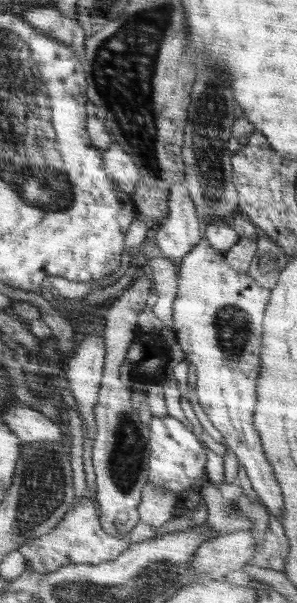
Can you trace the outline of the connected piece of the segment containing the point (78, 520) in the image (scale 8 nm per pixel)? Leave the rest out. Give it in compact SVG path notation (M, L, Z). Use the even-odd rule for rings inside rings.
M89 496L82 499L75 499L71 504L64 519L54 527L48 534L29 540L20 546L19 551L25 558L27 566L40 572L54 572L61 566L67 564L91 564L98 565L103 562L114 560L122 554L131 544L148 540L158 534L152 526L138 522L126 536L115 537L106 534L99 524L99 517L96 514L95 504Z

